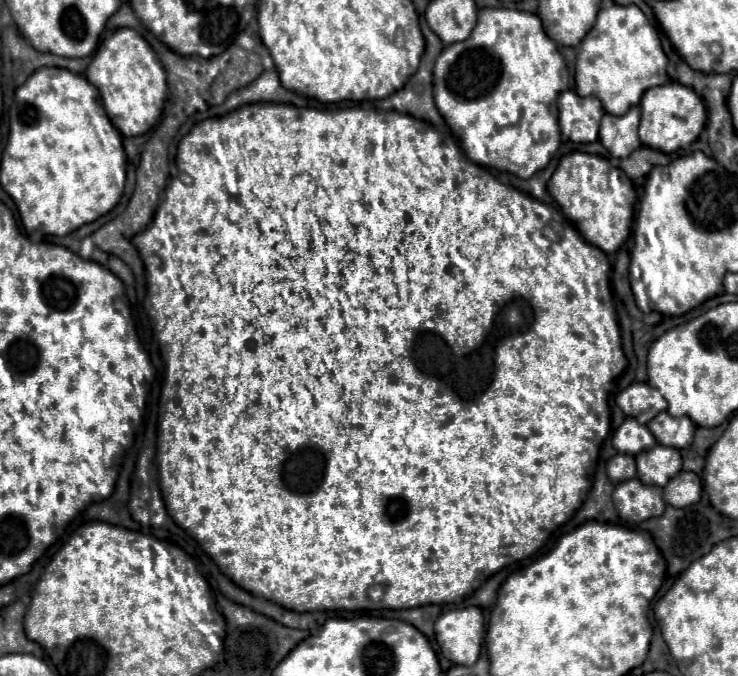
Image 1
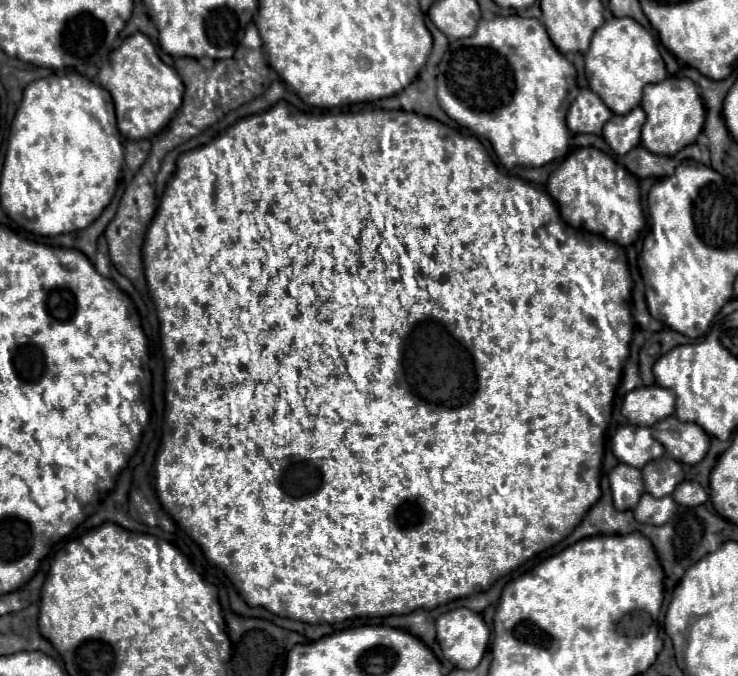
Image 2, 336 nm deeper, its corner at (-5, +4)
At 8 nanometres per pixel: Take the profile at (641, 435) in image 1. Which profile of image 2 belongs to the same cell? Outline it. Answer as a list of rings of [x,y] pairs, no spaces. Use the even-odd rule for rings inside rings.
[[[623,425],[613,435],[613,455],[631,467],[641,469],[647,461],[657,459],[663,453],[665,449],[653,439],[649,427]]]

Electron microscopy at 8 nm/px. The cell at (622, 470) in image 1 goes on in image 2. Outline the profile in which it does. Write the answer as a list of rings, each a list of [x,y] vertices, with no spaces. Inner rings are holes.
[[[619,463],[609,473],[613,503],[619,511],[633,509],[643,495],[643,483],[641,483],[641,471],[635,467],[629,467],[625,463]]]

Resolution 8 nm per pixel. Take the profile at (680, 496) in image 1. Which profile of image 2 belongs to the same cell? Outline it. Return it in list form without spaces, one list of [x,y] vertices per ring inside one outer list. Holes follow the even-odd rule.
[[[683,481],[683,483],[679,483],[677,491],[673,491],[671,497],[675,499],[675,503],[685,505],[685,507],[703,505],[709,499],[707,491],[697,481]]]

